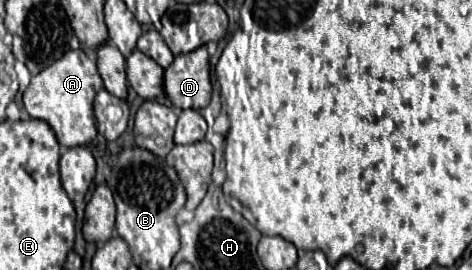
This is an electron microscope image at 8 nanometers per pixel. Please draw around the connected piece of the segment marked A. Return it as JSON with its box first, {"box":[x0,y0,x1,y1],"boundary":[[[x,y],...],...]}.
{"box":[23,49,103,149],"boundary":[[[77,49],[77,51],[69,51],[53,65],[31,77],[31,83],[23,93],[23,105],[33,119],[43,119],[51,125],[51,129],[57,135],[57,141],[63,147],[67,149],[79,147],[91,143],[97,137],[93,99],[101,89],[103,89],[103,81],[97,71],[97,61],[93,53],[85,53],[83,49]]]}

